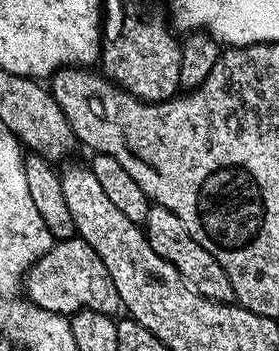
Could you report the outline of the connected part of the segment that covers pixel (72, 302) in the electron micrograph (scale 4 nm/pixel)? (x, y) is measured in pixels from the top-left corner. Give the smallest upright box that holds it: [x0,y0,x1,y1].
[25,237,121,317]

